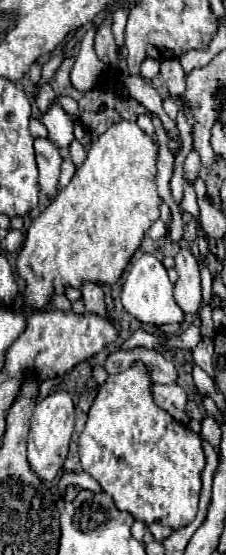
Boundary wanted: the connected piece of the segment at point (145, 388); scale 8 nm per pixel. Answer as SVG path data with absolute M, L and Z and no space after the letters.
M142 364L128 368L126 372L110 376L98 390L86 426L78 440L78 454L84 472L94 476L102 490L114 498L118 510L130 512L136 520L146 524L160 522L172 530L180 530L188 526L198 512L198 496L200 496L200 476L206 466L206 456L202 450L202 438L192 432L188 426L176 422L166 410L156 406L152 392L152 380L146 374Z

